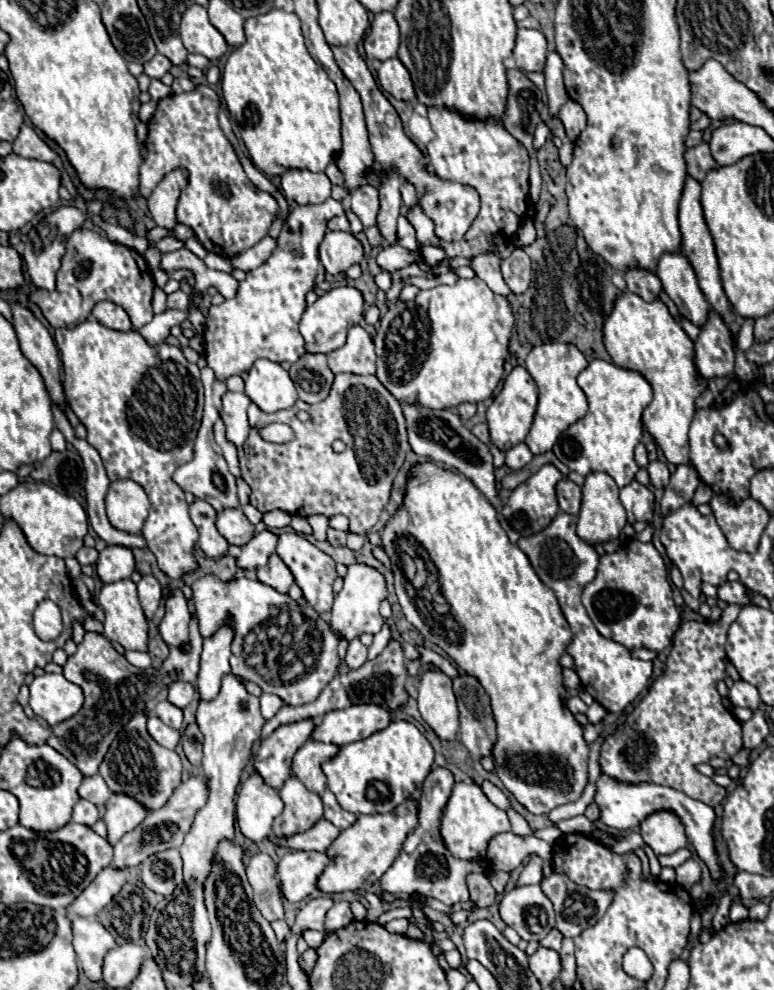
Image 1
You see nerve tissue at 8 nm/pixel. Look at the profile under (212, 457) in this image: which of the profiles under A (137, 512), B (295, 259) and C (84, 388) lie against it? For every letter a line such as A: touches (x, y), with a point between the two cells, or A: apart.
A: apart
B: touches (214, 375)
C: touches (195, 438)

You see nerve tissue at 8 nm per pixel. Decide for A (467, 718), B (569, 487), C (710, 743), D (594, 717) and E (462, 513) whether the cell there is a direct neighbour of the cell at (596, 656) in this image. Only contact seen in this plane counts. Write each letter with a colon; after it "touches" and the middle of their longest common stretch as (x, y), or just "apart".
A: apart
B: touches (567, 512)
C: touches (642, 693)
D: touches (603, 706)
E: touches (553, 593)

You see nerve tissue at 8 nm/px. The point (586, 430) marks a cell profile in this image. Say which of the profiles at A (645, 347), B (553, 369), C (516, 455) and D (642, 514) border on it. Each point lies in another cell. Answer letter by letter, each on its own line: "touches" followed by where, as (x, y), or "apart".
A: touches (647, 383)
B: touches (587, 408)
C: apart
D: touches (627, 484)

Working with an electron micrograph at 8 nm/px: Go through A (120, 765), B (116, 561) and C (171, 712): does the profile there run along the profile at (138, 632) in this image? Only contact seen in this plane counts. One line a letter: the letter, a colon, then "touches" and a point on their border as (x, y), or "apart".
A: apart
B: touches (114, 581)
C: apart

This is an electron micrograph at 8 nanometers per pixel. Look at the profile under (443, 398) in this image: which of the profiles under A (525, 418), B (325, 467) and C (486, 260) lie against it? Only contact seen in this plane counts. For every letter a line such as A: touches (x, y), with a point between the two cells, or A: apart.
A: touches (499, 386)
B: touches (387, 390)
C: touches (491, 289)

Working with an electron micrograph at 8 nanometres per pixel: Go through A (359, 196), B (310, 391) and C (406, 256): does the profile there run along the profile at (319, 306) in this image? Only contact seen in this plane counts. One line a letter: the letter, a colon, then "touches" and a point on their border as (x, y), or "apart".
A: apart
B: touches (316, 352)
C: apart

